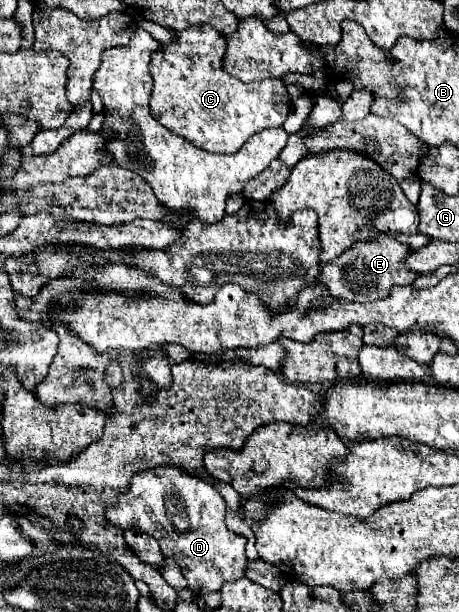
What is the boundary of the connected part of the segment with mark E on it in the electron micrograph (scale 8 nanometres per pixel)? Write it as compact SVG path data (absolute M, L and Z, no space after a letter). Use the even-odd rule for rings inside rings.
M380 233L372 241L356 241L350 249L346 249L340 257L332 259L326 267L326 263L320 269L320 283L328 289L328 293L334 299L344 299L344 301L358 301L358 303L368 303L382 299L390 293L392 285L412 285L418 273L412 273L406 265L404 259L410 255L410 247L404 243L398 243L392 235ZM330 269L340 269L340 271L330 271Z

